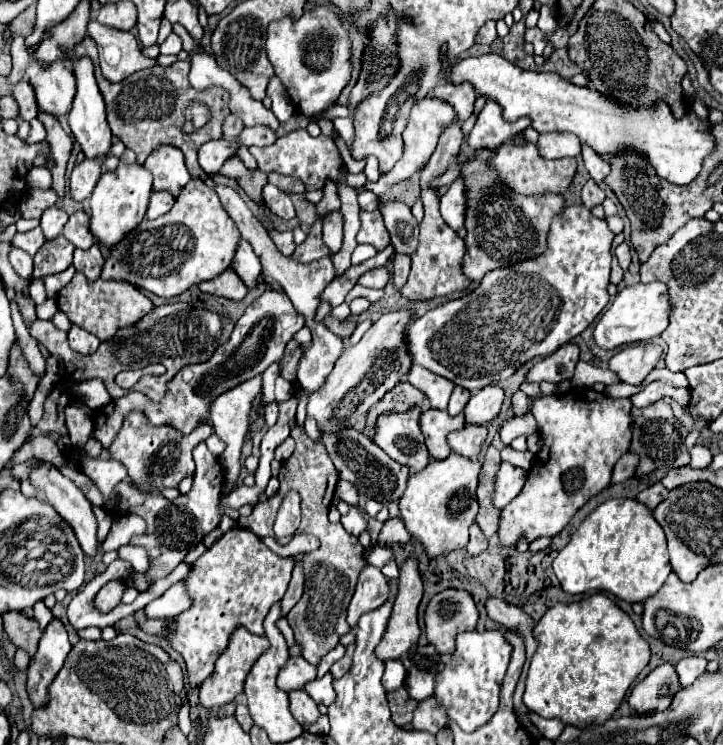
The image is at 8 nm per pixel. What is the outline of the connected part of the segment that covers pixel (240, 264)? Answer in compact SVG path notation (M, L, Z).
M239 240L239 246L237 246L237 252L235 252L231 268L239 274L239 278L245 282L247 288L257 286L257 278L261 274L261 262L255 256L255 252L253 252L249 242Z

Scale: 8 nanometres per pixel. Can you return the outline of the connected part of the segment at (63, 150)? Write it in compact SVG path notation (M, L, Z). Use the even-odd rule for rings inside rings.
M39 112L37 120L45 126L45 142L49 144L49 152L47 154L39 154L39 158L35 158L35 166L43 166L49 168L51 176L53 176L53 184L51 188L57 192L57 196L65 194L65 168L71 156L71 148L73 148L73 140L69 134L63 132L63 128L59 126L57 118L51 118L51 114ZM47 162L53 162L53 166L47 166Z

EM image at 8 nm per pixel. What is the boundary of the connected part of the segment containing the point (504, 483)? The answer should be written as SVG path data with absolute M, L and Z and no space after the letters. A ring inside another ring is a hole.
M501 462L499 470L495 474L495 490L493 490L493 506L499 510L507 506L523 488L523 482L527 478L527 472L523 468L517 468L509 462Z

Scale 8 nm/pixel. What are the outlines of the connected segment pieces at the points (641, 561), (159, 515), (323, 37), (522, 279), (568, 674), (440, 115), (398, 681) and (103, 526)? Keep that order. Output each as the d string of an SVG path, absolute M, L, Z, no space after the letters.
M633 498L607 500L601 506L597 506L571 536L569 544L559 552L559 556L553 562L553 568L561 588L569 594L581 594L587 590L605 590L629 604L643 602L649 596L657 594L657 590L663 586L663 582L672 572L663 528L653 518L653 512Z
M199 442L193 452L195 460L195 474L193 474L193 486L185 496L179 496L175 500L167 500L157 492L145 492L137 488L131 482L119 482L115 486L115 494L119 500L115 502L115 510L119 514L137 514L147 522L147 530L141 536L133 536L131 544L143 546L149 552L151 568L145 572L151 580L165 578L171 568L175 568L187 550L191 550L195 544L201 542L203 534L211 532L219 526L221 514L219 514L219 496L221 496L221 484L223 484L223 468L219 460L209 452L205 442Z
M321 4L311 6L297 20L287 16L271 22L267 30L267 56L293 106L307 118L313 118L335 104L353 70L349 34L341 26L339 16Z
M583 204L567 206L551 222L549 244L543 256L523 260L511 268L491 270L491 274L485 274L481 284L467 296L447 300L409 324L407 340L413 362L469 392L477 392L483 386L497 384L501 378L509 378L529 360L553 354L559 346L579 336L607 306L613 238L615 234L609 230L605 218L593 216Z
M593 594L573 604L551 606L535 624L533 636L537 640L537 650L529 664L523 704L543 718L559 718L563 724L571 726L609 720L651 656L649 644L639 636L631 618L603 594Z
M421 98L413 108L411 108L411 116L409 116L409 122L407 122L407 128L403 130L403 158L395 164L395 168L387 174L382 174L377 182L367 181L363 188L357 188L357 192L363 190L370 190L378 196L381 196L392 185L401 182L401 180L407 180L413 172L421 170L429 156L433 154L435 146L437 146L437 140L441 136L441 132L455 120L455 110L451 108L449 102L443 102L439 98Z
M401 660L385 662L385 674L383 674L383 688L385 690L397 690L405 684L405 668Z
M93 508L93 512L95 512L97 522L99 522L97 538L103 542L103 540L105 540L105 536L107 536L107 532L109 532L109 528L111 528L111 524L113 524L113 520L111 520L111 516L109 516L103 508Z

